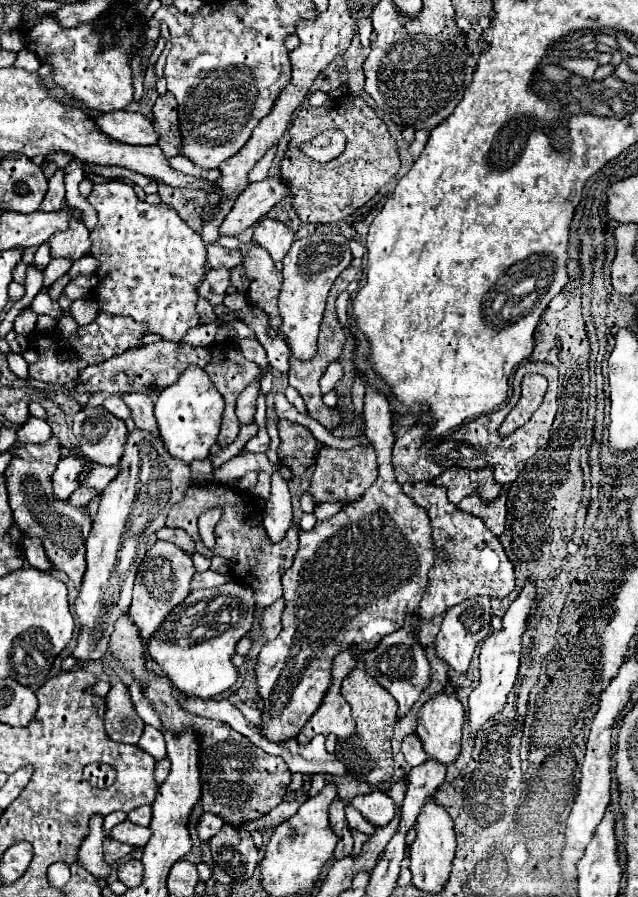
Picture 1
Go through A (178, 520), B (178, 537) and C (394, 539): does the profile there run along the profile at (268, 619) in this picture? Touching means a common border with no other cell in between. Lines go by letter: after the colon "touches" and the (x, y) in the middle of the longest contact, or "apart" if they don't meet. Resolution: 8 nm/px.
A: touches (272, 602)
B: apart
C: touches (280, 621)

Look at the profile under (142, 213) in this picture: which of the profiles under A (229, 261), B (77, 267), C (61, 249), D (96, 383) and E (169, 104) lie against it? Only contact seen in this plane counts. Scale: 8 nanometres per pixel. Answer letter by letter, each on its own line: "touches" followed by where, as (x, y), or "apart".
A: touches (206, 254)
B: touches (96, 259)
C: touches (90, 241)
D: touches (170, 341)
E: apart

